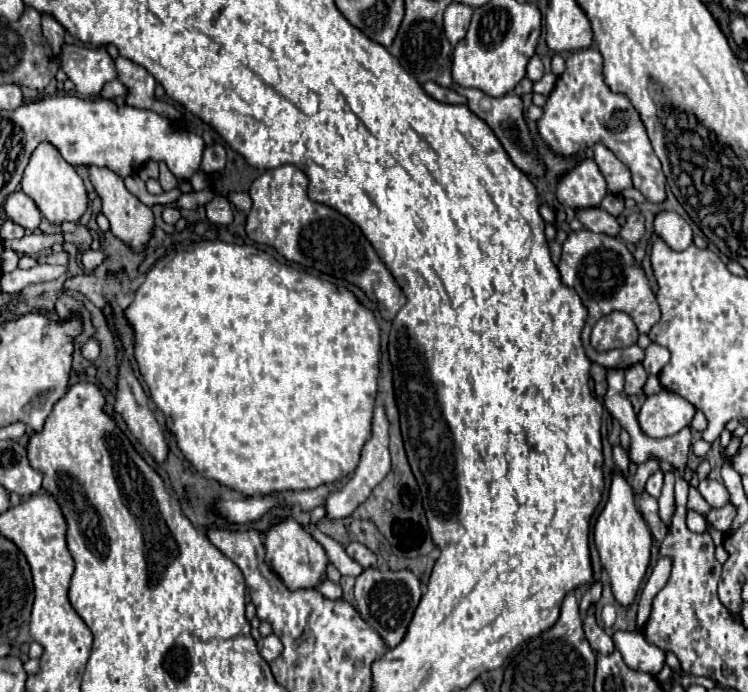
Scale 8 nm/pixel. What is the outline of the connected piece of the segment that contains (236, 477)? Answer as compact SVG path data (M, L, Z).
M204 240L194 250L176 252L168 262L156 262L126 308L126 318L134 330L134 358L140 374L150 388L156 410L165 418L166 427L174 434L178 450L204 476L228 486L244 496L258 496L274 490L308 490L320 484L332 484L356 470L360 450L370 434L372 410L378 392L378 352L380 328L374 314L364 308L356 296L306 271L284 266L270 254L246 244L228 244L220 240Z

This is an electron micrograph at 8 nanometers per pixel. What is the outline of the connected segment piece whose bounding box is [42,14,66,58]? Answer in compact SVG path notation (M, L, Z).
M48 14L42 16L42 32L44 32L44 38L48 40L48 44L52 46L52 52L54 56L58 58L60 56L60 50L62 50L62 44L64 44L64 28Z

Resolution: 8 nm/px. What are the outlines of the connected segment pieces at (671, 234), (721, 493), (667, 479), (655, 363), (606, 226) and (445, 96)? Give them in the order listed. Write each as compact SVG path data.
M660 212L654 220L654 230L676 252L686 250L692 244L692 228L674 212Z
M708 478L708 480L702 480L698 484L698 490L712 508L720 508L720 506L730 502L730 494L728 494L728 490L722 482L716 482L716 480Z
M666 472L664 474L664 488L662 488L662 496L658 498L658 514L662 518L662 522L670 528L672 522L672 514L674 514L674 474Z
M652 342L648 348L646 348L646 358L644 358L644 368L648 370L648 374L658 374L670 360L670 352L668 348Z
M584 208L584 210L576 210L578 220L592 232L600 232L600 234L608 234L608 236L618 236L620 232L620 224L614 216L610 216L606 210L602 208Z
M426 82L422 88L424 88L434 100L438 100L438 102L446 102L446 104L466 104L466 98L460 96L460 94L458 94L456 90L452 90L452 88L442 88L442 86L434 84L434 82Z

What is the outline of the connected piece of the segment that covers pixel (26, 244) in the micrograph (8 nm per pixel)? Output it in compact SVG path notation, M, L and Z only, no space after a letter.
M58 232L58 234L26 234L24 238L20 240L6 240L4 242L4 248L12 248L16 252L22 252L22 254L28 254L28 256L36 256L38 252L50 248L54 242L64 242L64 234Z

